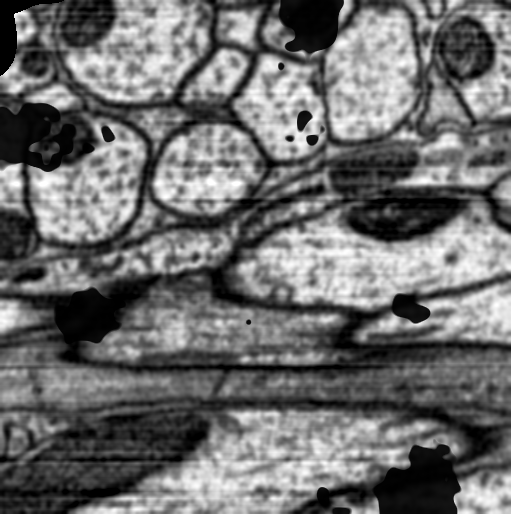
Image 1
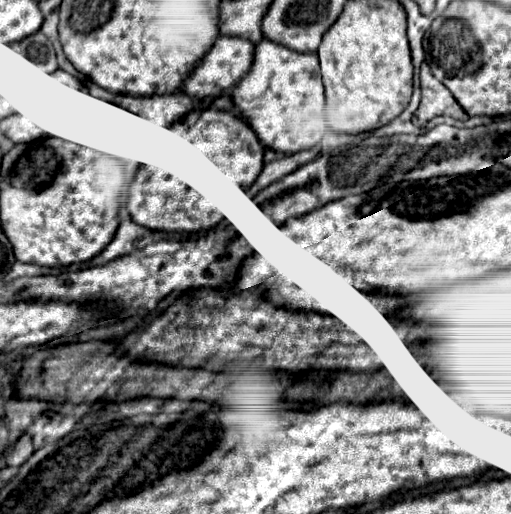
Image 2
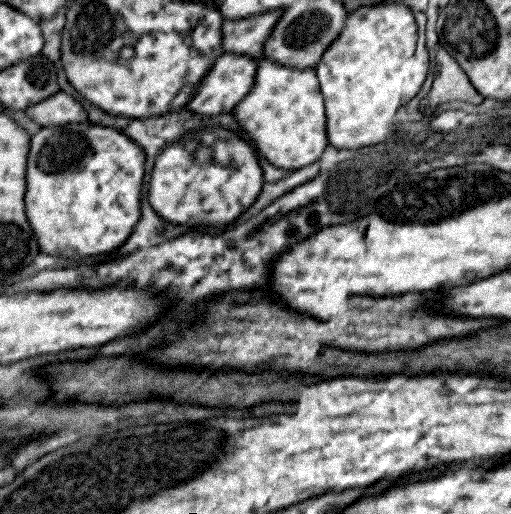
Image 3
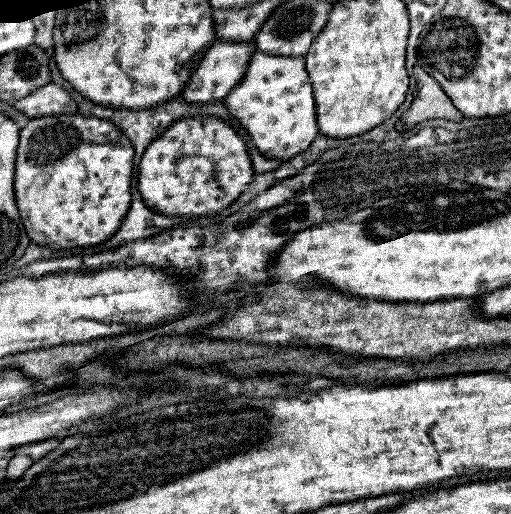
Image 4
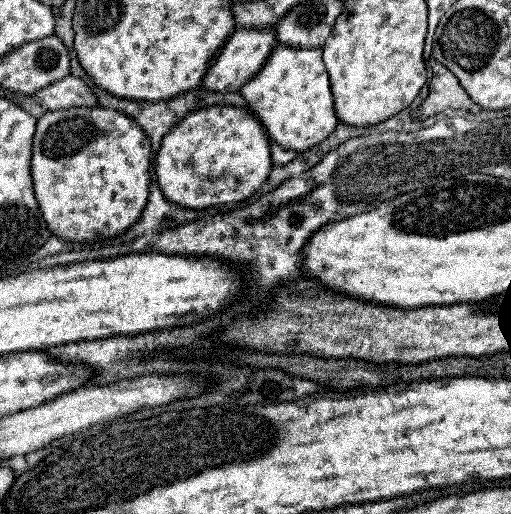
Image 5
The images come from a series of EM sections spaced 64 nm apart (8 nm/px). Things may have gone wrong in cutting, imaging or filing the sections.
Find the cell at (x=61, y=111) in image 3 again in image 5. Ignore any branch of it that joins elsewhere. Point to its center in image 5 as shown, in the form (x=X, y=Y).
(x=71, y=92)

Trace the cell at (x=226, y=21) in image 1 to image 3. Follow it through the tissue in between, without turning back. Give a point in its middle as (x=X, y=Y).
(x=245, y=37)

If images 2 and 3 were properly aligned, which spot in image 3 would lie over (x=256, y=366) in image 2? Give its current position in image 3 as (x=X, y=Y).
(x=248, y=374)

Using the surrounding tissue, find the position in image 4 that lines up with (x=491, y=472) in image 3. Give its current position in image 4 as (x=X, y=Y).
(x=503, y=479)

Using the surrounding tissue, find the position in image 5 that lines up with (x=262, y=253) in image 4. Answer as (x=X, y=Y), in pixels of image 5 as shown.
(x=279, y=246)

